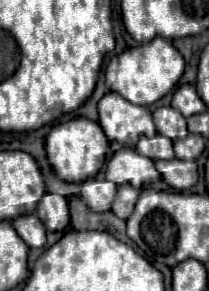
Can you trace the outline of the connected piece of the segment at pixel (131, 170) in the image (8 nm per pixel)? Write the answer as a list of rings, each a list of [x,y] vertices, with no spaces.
[[[133,148],[117,150],[107,164],[105,176],[115,184],[131,184],[133,188],[143,188],[145,184],[161,178],[153,166],[153,160],[141,158]]]

